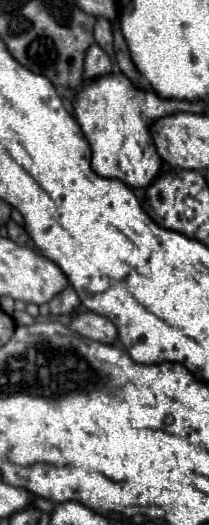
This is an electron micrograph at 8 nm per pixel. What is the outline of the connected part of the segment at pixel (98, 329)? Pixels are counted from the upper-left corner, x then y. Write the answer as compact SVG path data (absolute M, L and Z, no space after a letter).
M80 312L76 316L72 316L70 320L70 328L90 340L100 340L102 344L114 344L116 342L116 326L94 312Z

